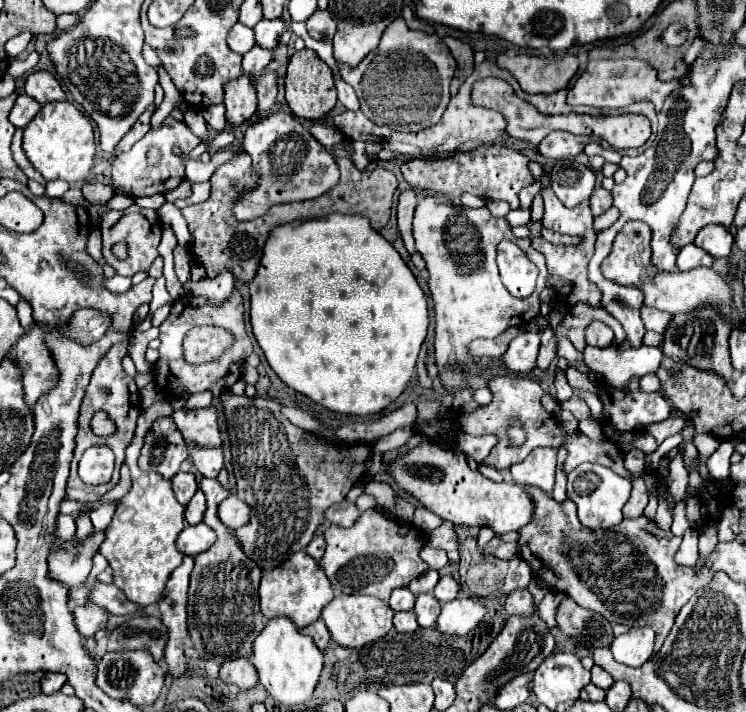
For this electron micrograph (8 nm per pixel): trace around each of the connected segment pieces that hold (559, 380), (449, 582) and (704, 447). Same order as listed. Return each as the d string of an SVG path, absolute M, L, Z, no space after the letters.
M564 372L556 374L554 384L556 384L556 392L558 392L558 394L556 394L558 402L564 402L564 400L568 400L568 398L572 396L572 390L570 390L570 384L566 382L566 374L564 374Z
M442 576L440 582L434 588L434 596L438 598L440 604L450 602L450 600L454 600L454 598L460 596L460 584L452 576Z
M704 432L704 434L694 436L694 444L696 444L698 452L700 452L700 458L708 458L716 450L716 446L720 444L720 438L714 436L714 434Z

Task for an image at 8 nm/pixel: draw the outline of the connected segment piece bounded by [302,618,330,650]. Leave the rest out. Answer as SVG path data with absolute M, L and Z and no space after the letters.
M318 618L316 622L312 622L310 626L306 626L306 628L302 630L302 634L310 636L320 650L324 650L324 648L328 646L328 642L330 642L330 632L328 632L324 620L320 620L320 618Z

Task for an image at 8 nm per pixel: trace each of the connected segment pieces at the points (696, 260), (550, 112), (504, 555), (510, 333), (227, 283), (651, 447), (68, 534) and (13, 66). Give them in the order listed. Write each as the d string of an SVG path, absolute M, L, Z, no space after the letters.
M688 244L680 250L678 254L678 270L680 272L688 272L688 270L694 270L694 268L700 268L700 266L712 266L712 256L708 252L704 252L702 248L694 246L694 244Z
M560 90L560 92L554 92L554 94L536 94L532 96L532 106L538 108L540 114L546 114L546 116L556 116L556 114L568 114L568 104L566 104L566 90Z
M510 542L510 544L504 544L500 546L494 553L494 555L500 559L510 560L519 554L518 542Z
M514 326L495 339L476 339L470 344L470 354L481 358L499 360L504 355L513 338L525 330L524 326Z
M222 270L214 278L207 278L198 282L189 280L184 285L184 290L186 294L194 296L208 296L208 298L216 300L216 304L218 304L218 302L226 300L232 294L234 274L228 272L228 270Z
M641 433L637 436L633 446L641 450L645 455L651 454L656 450L658 444L653 436L647 433Z
M60 514L58 516L58 530L56 530L56 534L62 540L70 540L76 534L76 522L74 522L74 518Z
M33 51L29 54L29 57L25 61L16 59L10 59L8 63L7 72L16 80L23 76L26 72L33 69L38 62L32 62L32 57L40 58L40 54L37 51Z

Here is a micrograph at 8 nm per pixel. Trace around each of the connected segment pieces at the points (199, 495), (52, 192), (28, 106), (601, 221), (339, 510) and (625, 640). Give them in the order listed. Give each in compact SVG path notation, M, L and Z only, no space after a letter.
M198 490L186 506L186 522L192 524L192 526L200 524L202 516L204 516L204 510L206 510L206 498L204 498L204 492Z
M63 180L48 181L45 195L49 198L61 198L69 187L69 184Z
M22 94L22 96L18 96L18 100L16 100L16 104L14 104L12 112L10 112L10 122L16 128L24 128L36 116L38 110L40 110L40 104L34 98Z
M608 208L608 212L606 212L606 214L602 214L602 216L594 218L594 228L600 232L600 230L604 230L604 228L612 226L616 218L618 218L618 210L616 210L616 208Z
M340 502L340 504L330 506L330 508L324 512L324 516L326 516L326 520L328 520L330 524L342 526L342 528L350 528L350 526L356 522L356 518L360 516L360 512L358 512L358 508L356 508L354 504L350 504L350 502Z
M650 626L632 628L626 634L616 636L610 650L616 662L632 668L642 666L654 652L654 632Z

